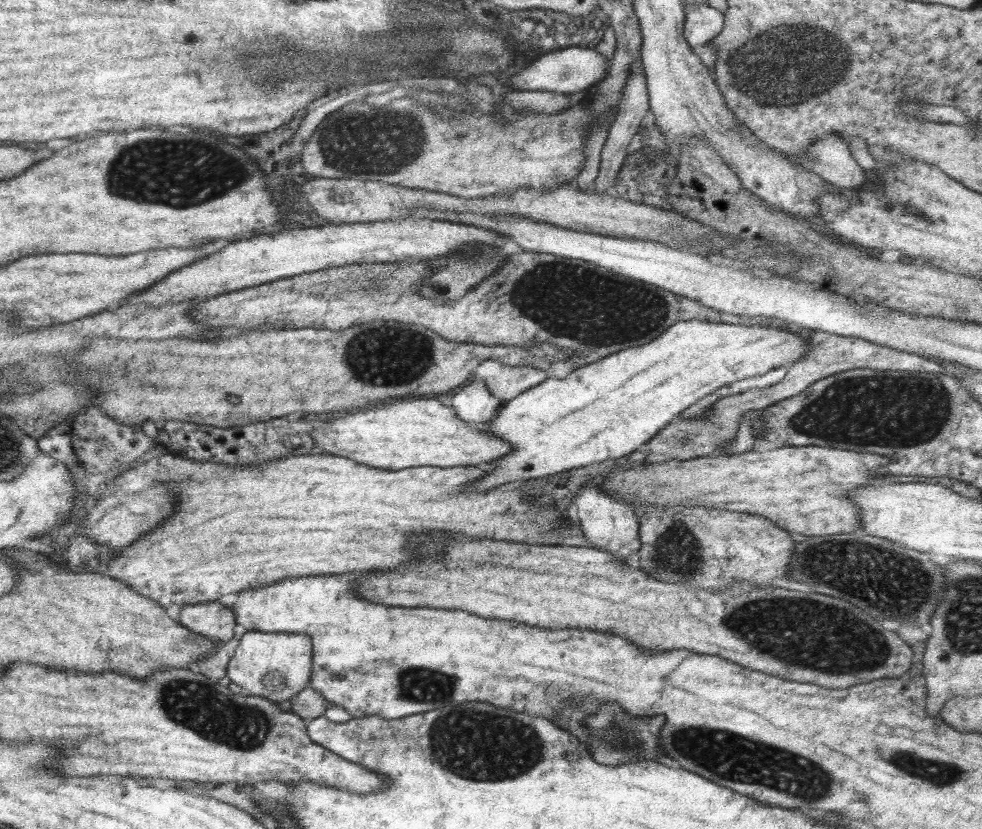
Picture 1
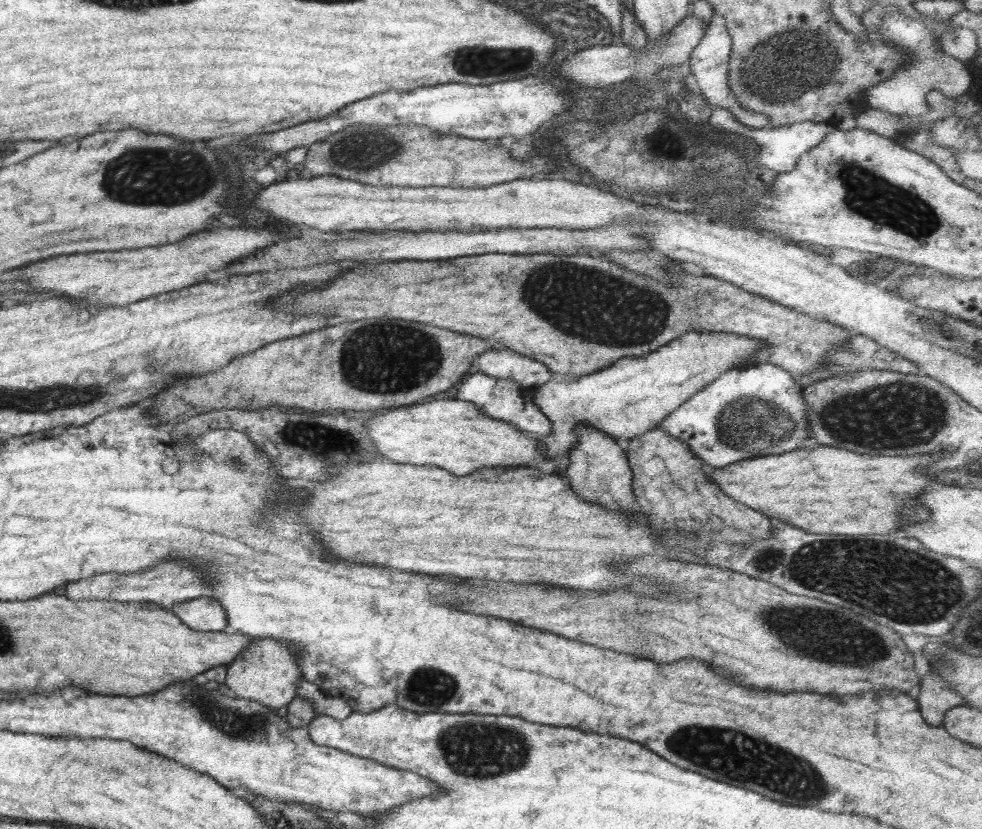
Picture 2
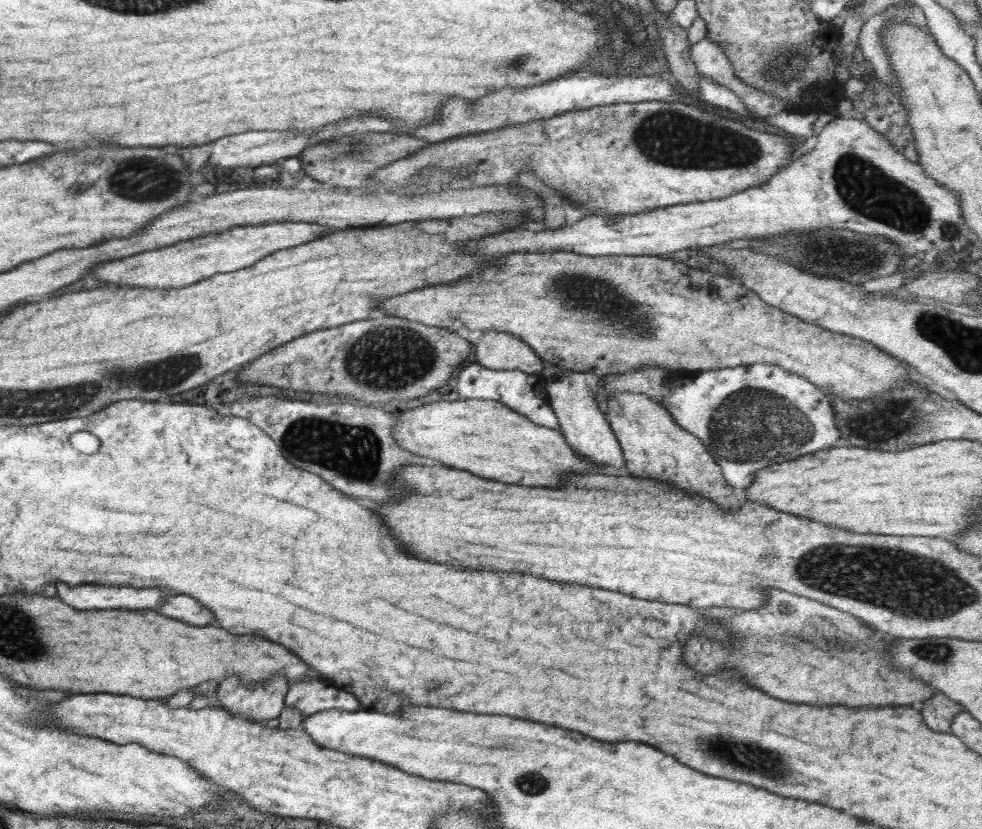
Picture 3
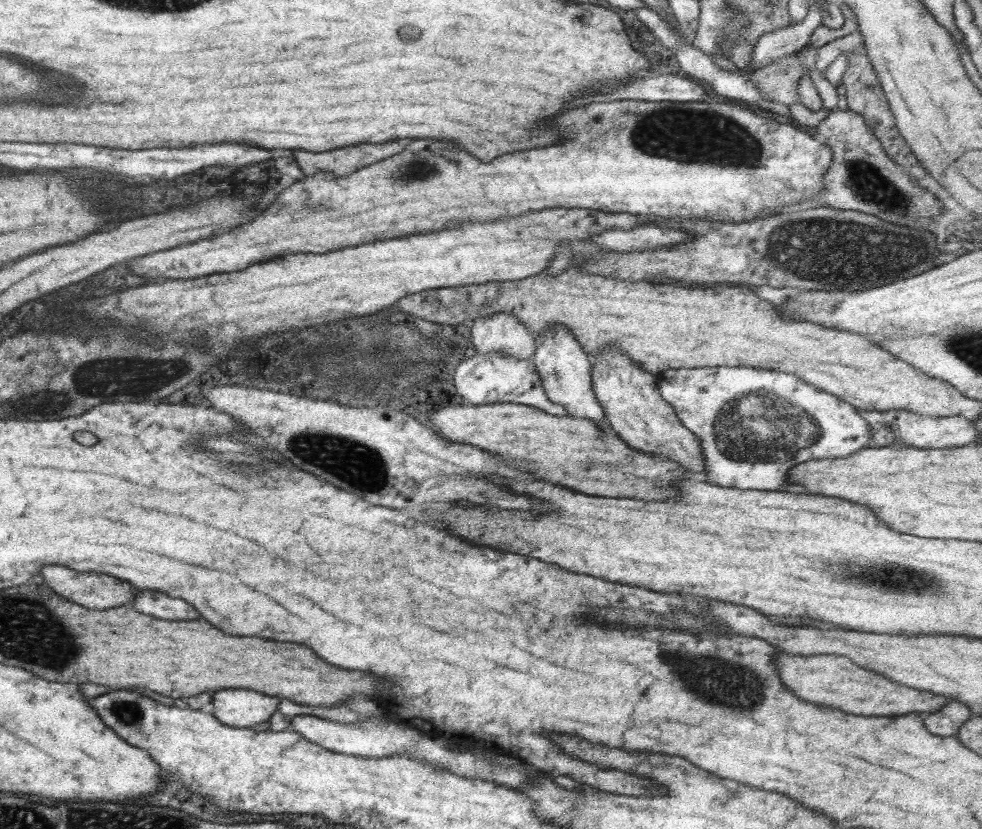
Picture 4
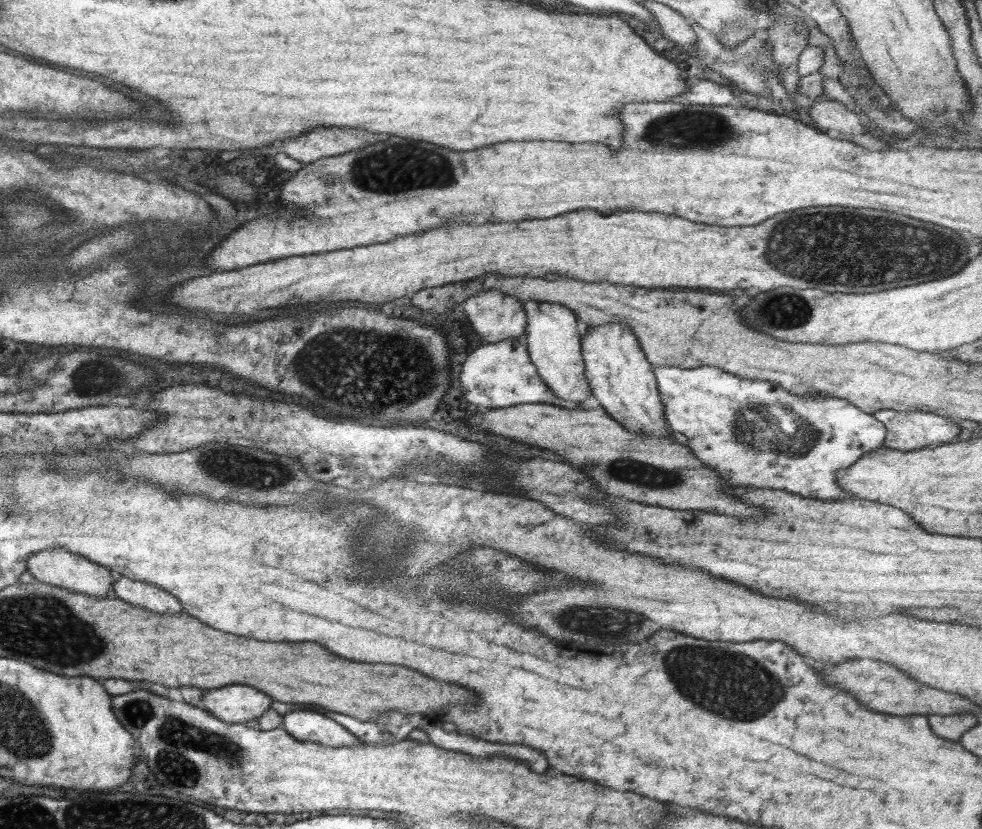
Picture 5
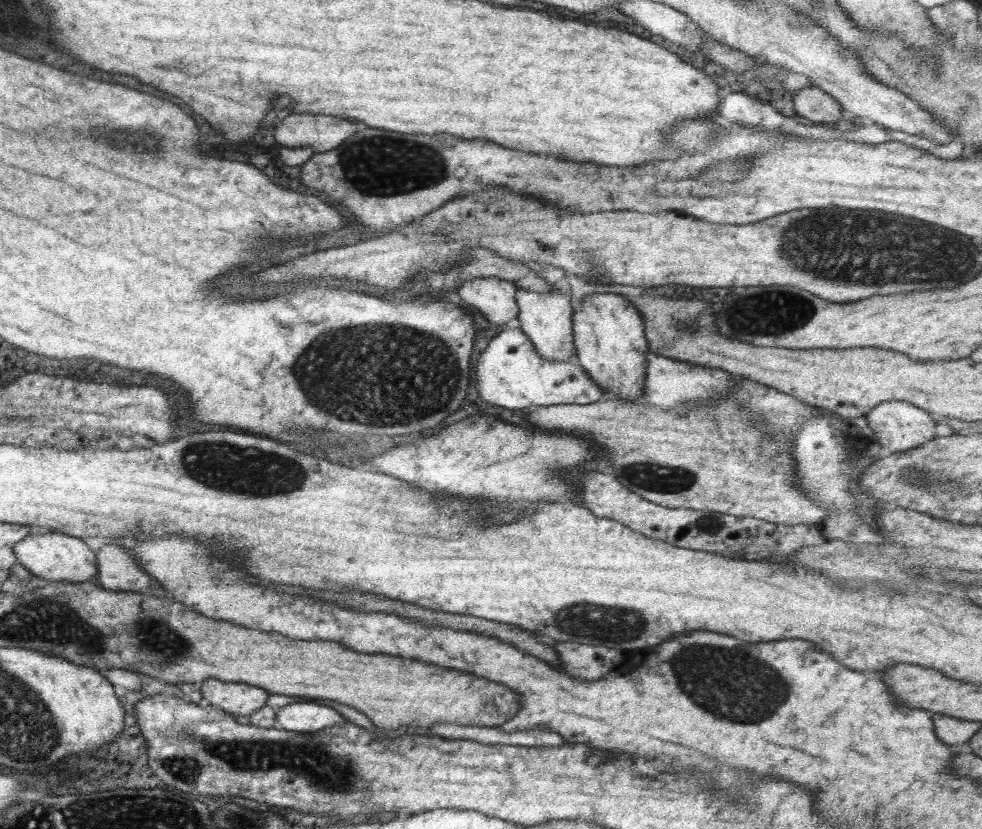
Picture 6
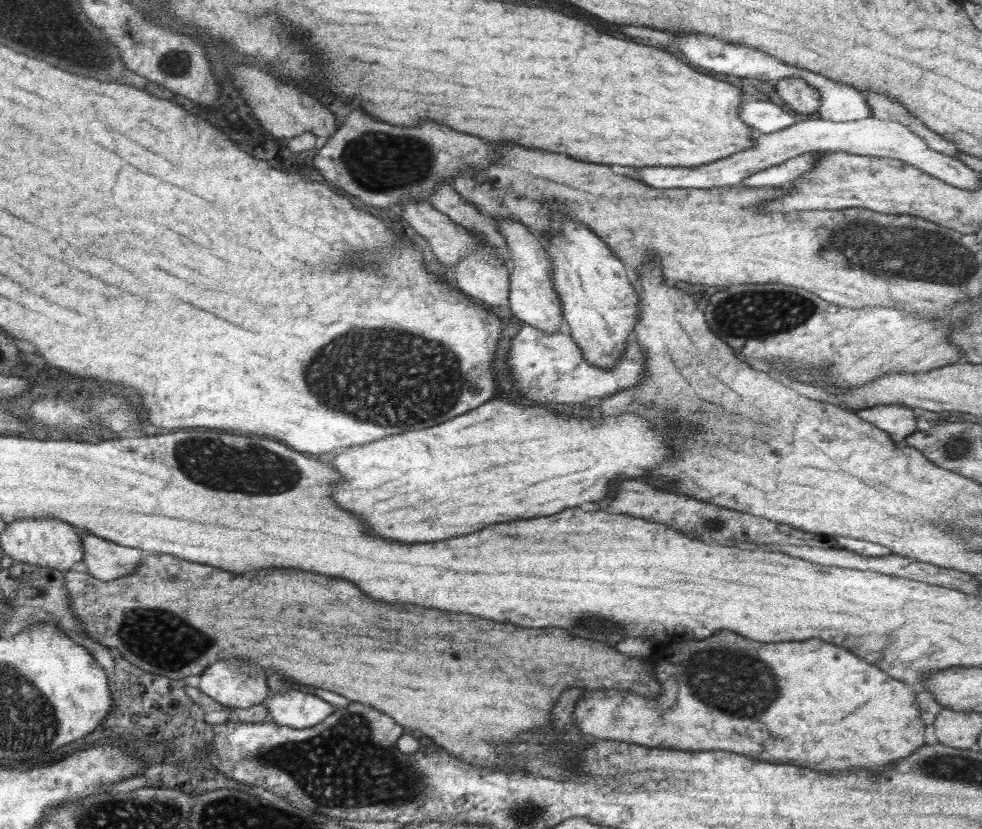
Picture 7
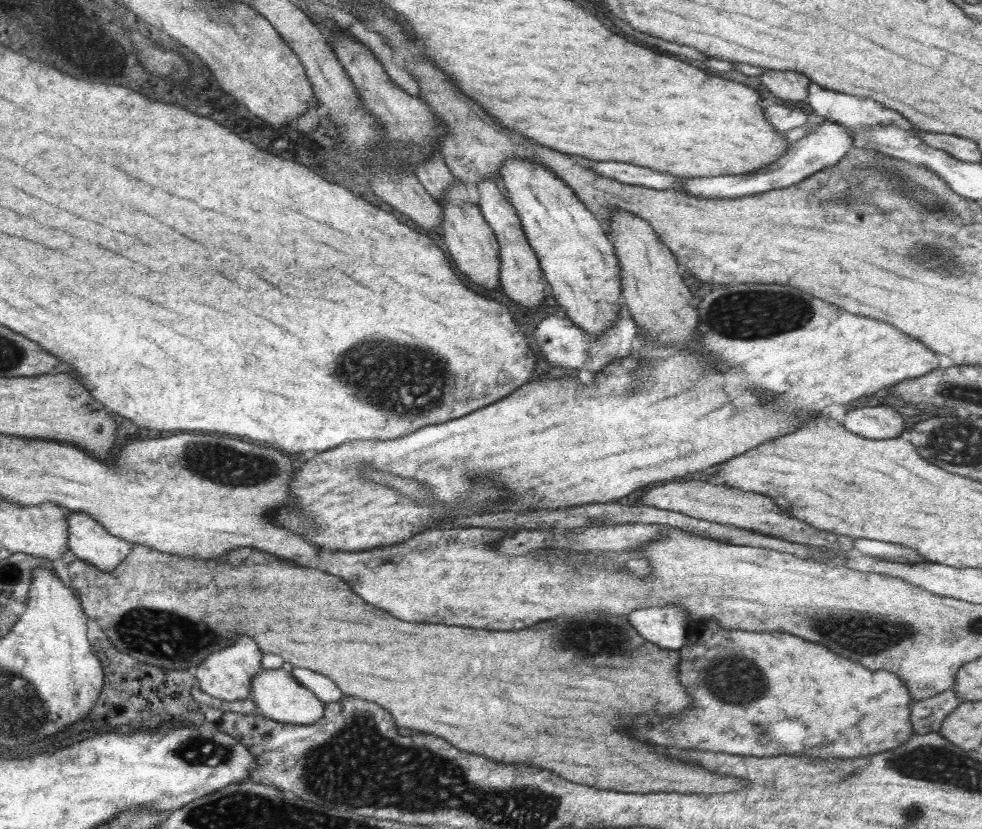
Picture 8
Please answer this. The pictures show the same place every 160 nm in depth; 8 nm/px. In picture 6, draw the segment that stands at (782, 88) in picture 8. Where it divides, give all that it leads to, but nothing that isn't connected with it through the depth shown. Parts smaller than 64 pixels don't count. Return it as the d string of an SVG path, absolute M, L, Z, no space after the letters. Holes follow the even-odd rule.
M814 85L791 94L796 114L814 123L835 126L845 117L838 101Z

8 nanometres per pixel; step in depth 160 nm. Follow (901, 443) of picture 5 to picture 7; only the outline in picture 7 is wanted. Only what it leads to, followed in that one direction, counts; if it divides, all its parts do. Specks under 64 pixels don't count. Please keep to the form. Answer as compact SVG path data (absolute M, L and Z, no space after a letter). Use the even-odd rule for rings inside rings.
M899 404L876 405L856 410L856 414L863 421L870 422L871 425L883 430L896 443L902 443L907 436L918 430L916 428L918 413Z

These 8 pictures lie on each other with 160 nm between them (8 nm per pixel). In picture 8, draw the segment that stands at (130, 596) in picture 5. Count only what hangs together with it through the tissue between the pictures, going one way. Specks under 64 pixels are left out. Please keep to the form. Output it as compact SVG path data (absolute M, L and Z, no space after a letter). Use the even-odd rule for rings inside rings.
M71 512L67 518L68 546L75 558L94 564L102 572L116 569L130 554L131 543L110 534L95 518L85 512Z

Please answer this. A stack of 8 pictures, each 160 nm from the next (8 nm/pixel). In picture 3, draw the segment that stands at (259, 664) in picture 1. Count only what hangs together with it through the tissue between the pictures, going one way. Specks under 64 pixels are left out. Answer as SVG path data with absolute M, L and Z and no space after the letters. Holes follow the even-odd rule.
M282 674L255 687L240 682L236 675L232 675L226 677L224 684L218 685L216 696L220 707L247 721L263 724L280 716L289 689L289 684Z

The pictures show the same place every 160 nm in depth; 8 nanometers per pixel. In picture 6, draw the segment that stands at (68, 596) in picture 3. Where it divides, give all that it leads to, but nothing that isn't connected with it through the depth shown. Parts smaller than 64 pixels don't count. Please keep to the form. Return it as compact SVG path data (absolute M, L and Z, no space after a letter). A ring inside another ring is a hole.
M60 532L46 534L30 533L22 542L14 544L13 551L17 563L30 571L30 574L37 576L40 580L51 580L53 582L84 583L96 582L98 568L96 568L96 556L86 543L78 538L66 536Z

